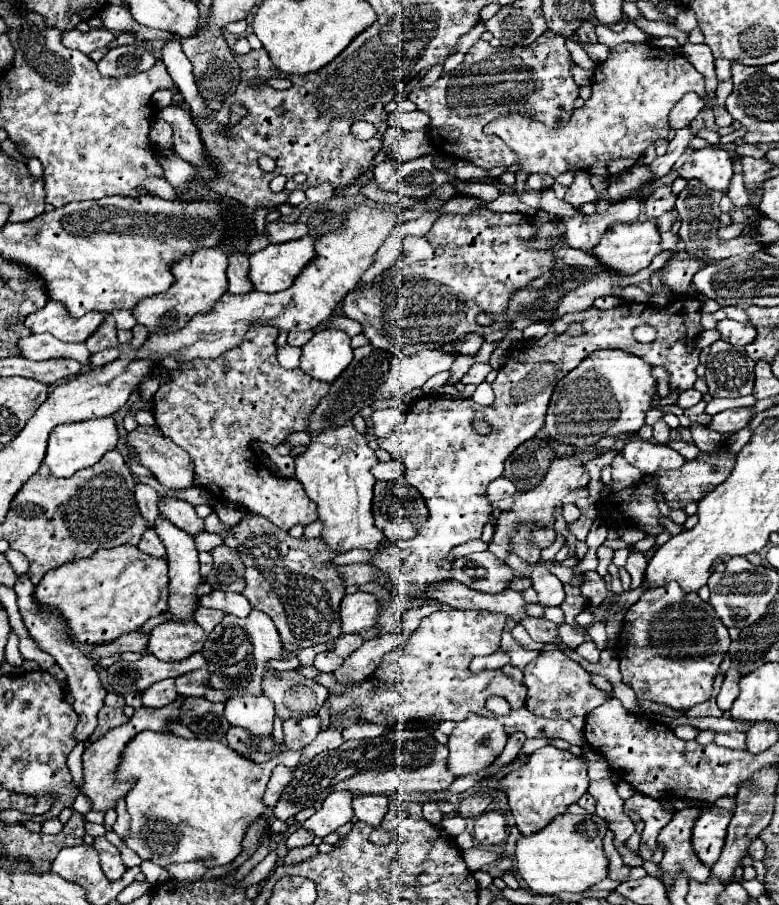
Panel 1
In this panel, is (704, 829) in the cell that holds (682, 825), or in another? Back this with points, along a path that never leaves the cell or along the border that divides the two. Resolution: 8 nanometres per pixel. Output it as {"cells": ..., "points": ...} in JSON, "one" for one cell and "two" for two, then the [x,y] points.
{"cells":"two","points":[[701,807],[700,816],[695,820],[695,825],[692,829],[692,845],[697,858],[700,858],[700,861],[706,867],[711,868]]}

